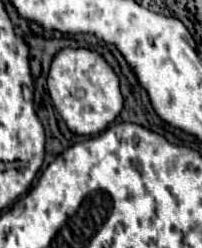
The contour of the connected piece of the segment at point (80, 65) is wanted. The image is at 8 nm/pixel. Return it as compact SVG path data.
M61 48L51 62L47 90L67 128L81 136L101 134L123 109L119 76L101 54L89 48Z

